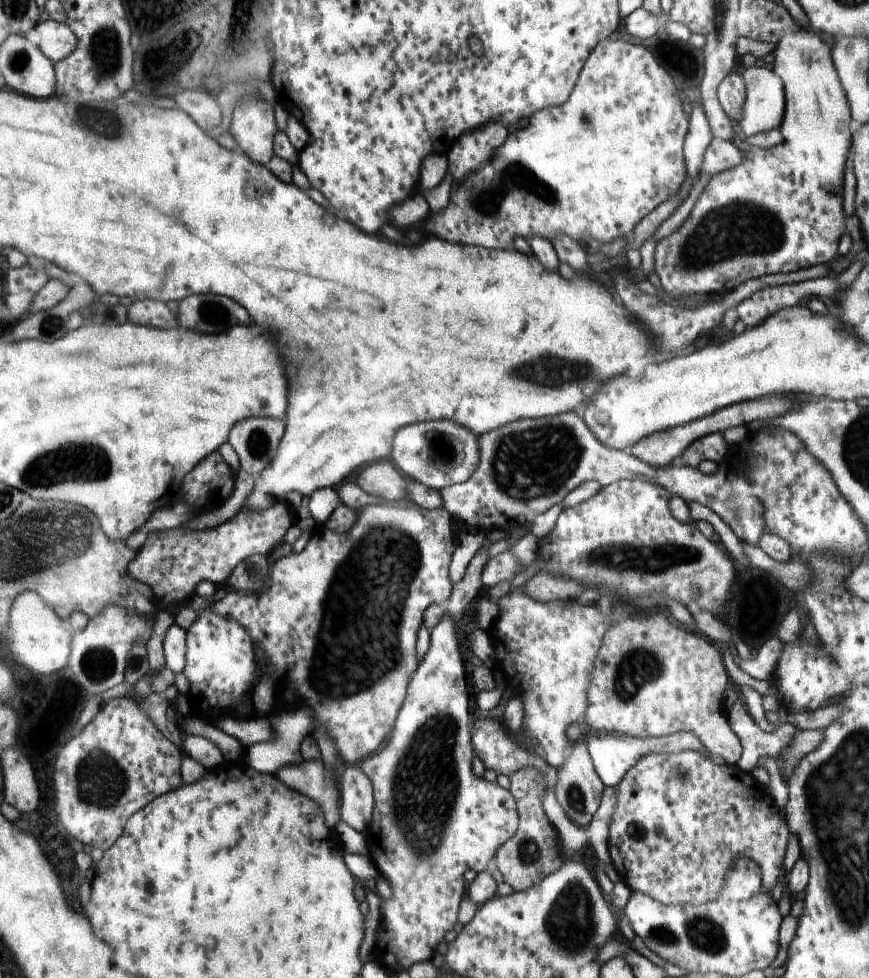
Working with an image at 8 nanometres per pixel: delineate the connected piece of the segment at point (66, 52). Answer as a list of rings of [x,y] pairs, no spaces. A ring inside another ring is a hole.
[[[44,20],[37,30],[41,35],[39,46],[55,63],[70,58],[78,50],[78,36],[67,22]]]

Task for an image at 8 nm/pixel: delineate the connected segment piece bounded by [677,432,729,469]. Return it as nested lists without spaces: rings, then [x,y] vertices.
[[[718,432],[708,434],[690,444],[677,460],[681,461],[684,466],[692,466],[697,469],[702,460],[714,460],[720,464],[728,454],[728,445],[722,434],[718,434]]]

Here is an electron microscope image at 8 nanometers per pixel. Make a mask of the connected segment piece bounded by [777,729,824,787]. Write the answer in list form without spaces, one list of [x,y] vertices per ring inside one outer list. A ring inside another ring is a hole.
[[[802,729],[792,736],[792,742],[788,742],[786,752],[777,759],[779,770],[782,772],[786,786],[788,787],[787,778],[792,776],[792,772],[799,766],[800,760],[810,754],[824,740],[824,730]]]

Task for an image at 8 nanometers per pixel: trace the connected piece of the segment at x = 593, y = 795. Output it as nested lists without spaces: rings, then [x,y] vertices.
[[[584,739],[572,742],[569,748],[570,754],[564,760],[564,764],[557,769],[556,777],[556,799],[565,815],[578,827],[586,827],[594,820],[595,813],[598,812],[604,783],[595,770],[594,763],[591,761],[591,754],[584,744]]]

